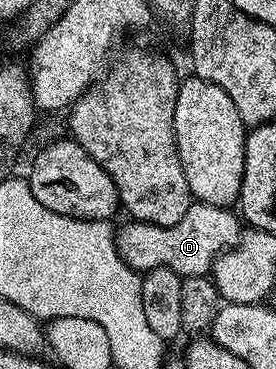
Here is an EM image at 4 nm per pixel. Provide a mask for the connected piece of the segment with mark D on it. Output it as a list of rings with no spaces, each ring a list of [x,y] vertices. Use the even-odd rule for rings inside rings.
[[[193,201],[178,225],[163,227],[128,221],[124,228],[116,231],[116,248],[122,261],[141,273],[165,267],[174,269],[181,277],[208,275],[212,264],[240,242],[241,234],[242,219],[235,210]]]

